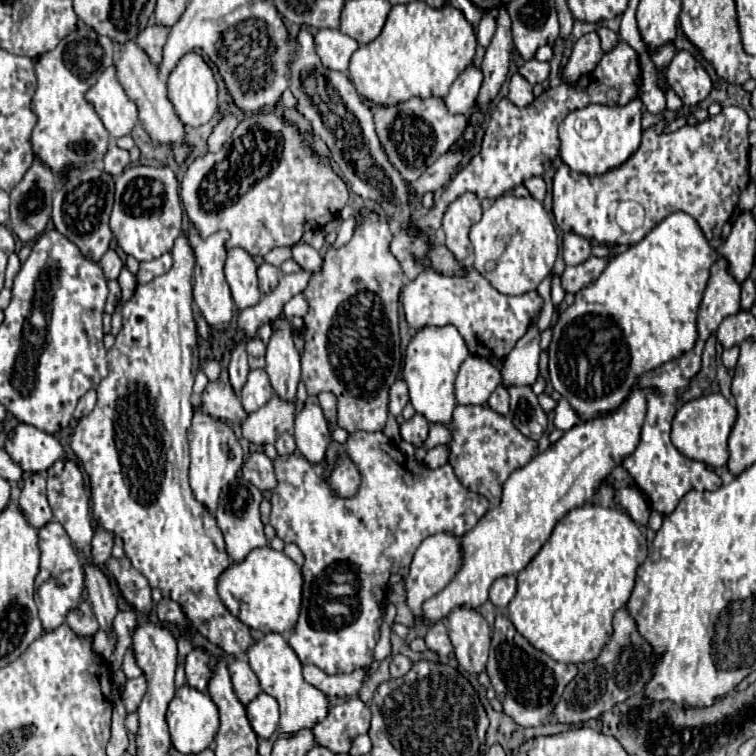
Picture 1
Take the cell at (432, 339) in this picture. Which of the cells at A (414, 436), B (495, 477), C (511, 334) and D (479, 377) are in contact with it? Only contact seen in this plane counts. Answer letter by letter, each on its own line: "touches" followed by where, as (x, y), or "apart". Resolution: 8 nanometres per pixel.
A: touches (423, 418)
B: touches (452, 416)
C: touches (453, 327)
D: touches (455, 378)

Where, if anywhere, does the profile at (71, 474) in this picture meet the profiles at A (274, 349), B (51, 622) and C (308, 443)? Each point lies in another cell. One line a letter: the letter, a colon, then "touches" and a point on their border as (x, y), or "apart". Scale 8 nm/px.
A: apart
B: touches (69, 537)
C: apart

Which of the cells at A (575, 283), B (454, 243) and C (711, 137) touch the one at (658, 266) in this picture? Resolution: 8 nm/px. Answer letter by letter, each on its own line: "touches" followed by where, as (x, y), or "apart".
A: touches (595, 280)
B: apart
C: touches (672, 213)

